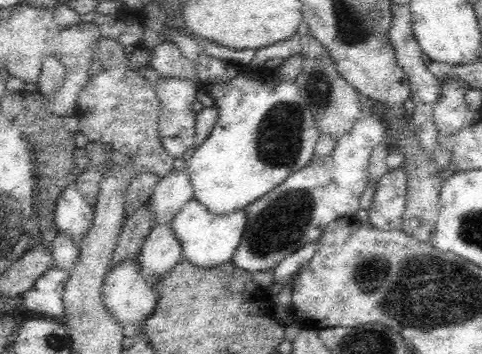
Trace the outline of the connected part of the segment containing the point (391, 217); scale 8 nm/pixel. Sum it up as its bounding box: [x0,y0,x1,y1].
[367,165,408,230]

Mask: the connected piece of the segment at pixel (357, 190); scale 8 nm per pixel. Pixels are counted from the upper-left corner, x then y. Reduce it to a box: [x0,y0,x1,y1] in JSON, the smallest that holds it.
[231,113,387,274]

